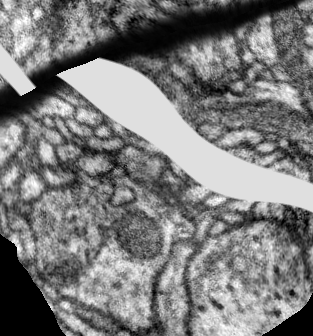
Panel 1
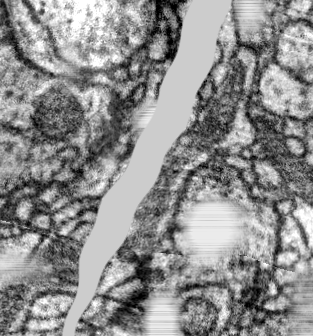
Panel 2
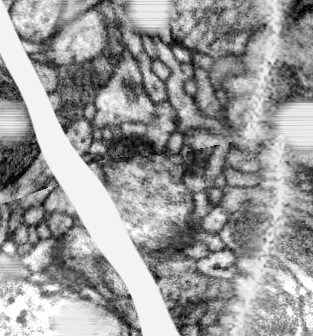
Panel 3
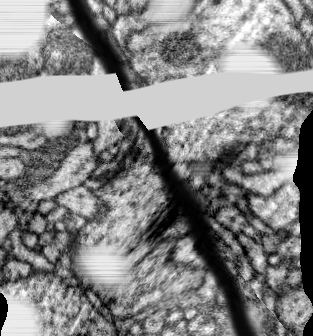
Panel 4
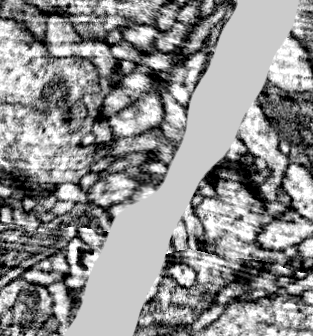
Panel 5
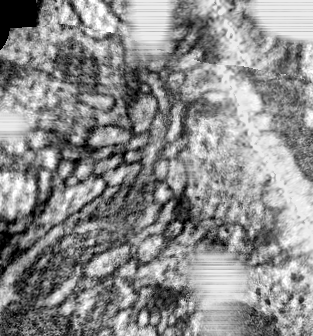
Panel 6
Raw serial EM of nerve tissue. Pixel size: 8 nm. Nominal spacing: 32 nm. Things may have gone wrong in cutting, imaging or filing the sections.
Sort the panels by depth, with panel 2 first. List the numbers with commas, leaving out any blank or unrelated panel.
2, 1, 6, 3, 4, 5

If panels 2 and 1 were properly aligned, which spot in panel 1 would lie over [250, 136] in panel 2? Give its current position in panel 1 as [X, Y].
[291, 89]

